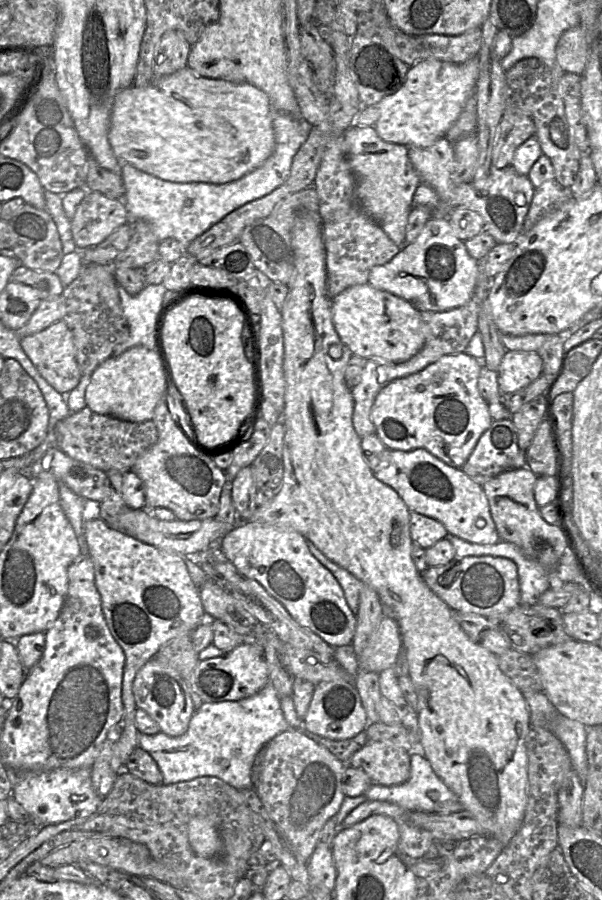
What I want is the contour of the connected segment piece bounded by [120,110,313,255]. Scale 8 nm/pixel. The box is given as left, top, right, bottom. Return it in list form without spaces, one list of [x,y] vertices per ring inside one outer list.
[[[275,110],[273,127],[276,143],[272,155],[240,179],[222,185],[164,181],[130,164],[122,164],[120,176],[125,188],[122,200],[128,213],[127,223],[132,226],[138,220],[148,222],[159,243],[166,238],[173,238],[180,243],[184,255],[191,241],[227,214],[266,196],[287,181],[294,157],[308,139],[313,126],[302,117]]]

